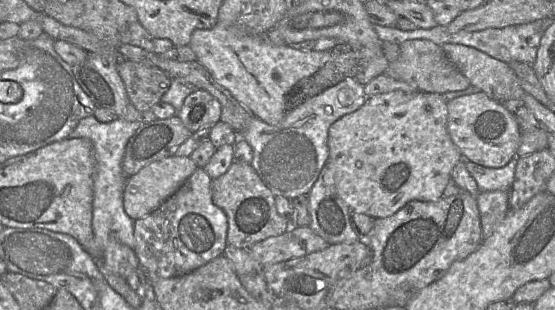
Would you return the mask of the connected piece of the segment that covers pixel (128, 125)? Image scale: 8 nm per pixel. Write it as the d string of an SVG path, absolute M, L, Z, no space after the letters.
M92 115L81 119L69 136L87 139L93 146L95 169L91 226L93 241L100 260L102 260L104 248L111 240L118 240L133 249L134 220L125 213L123 208L123 191L128 178L122 171L122 160L127 142L141 126L142 121L127 121L120 118L109 123L101 123Z

